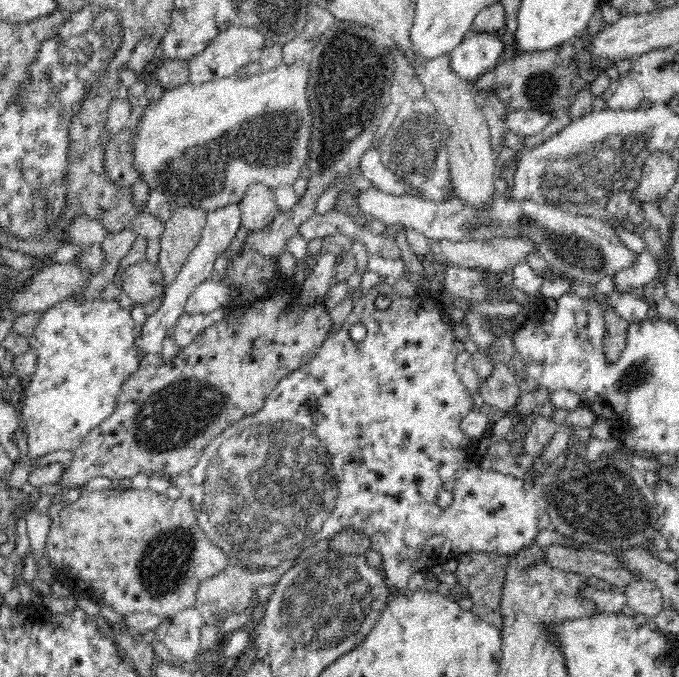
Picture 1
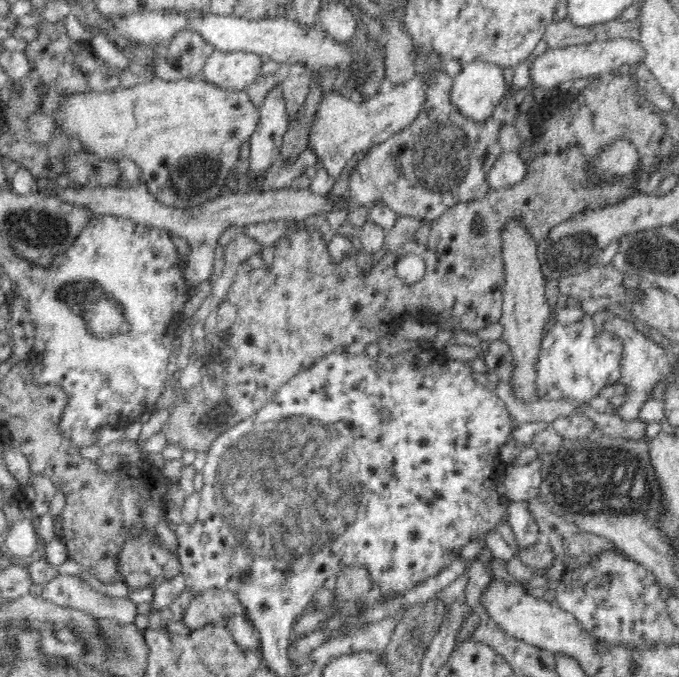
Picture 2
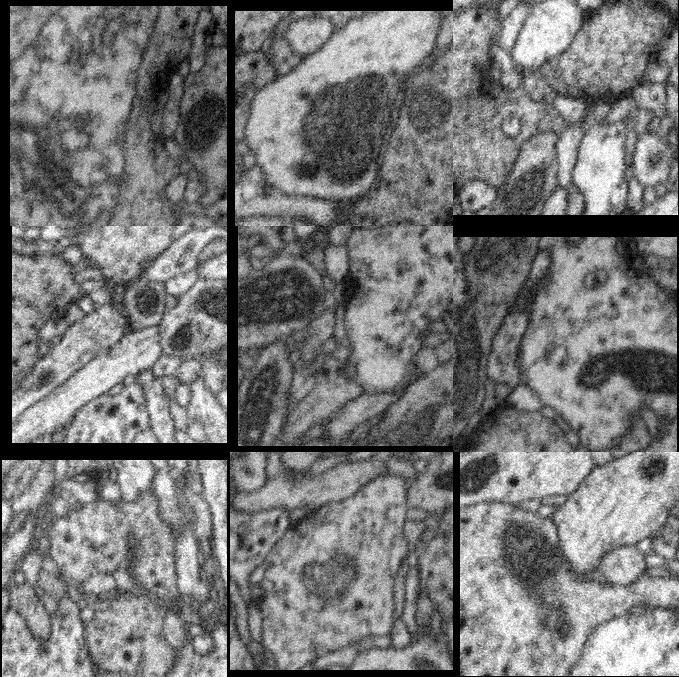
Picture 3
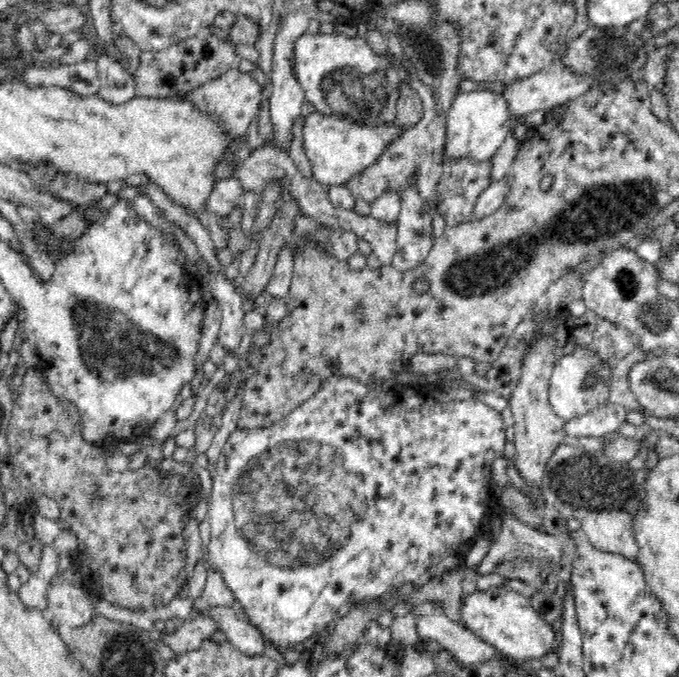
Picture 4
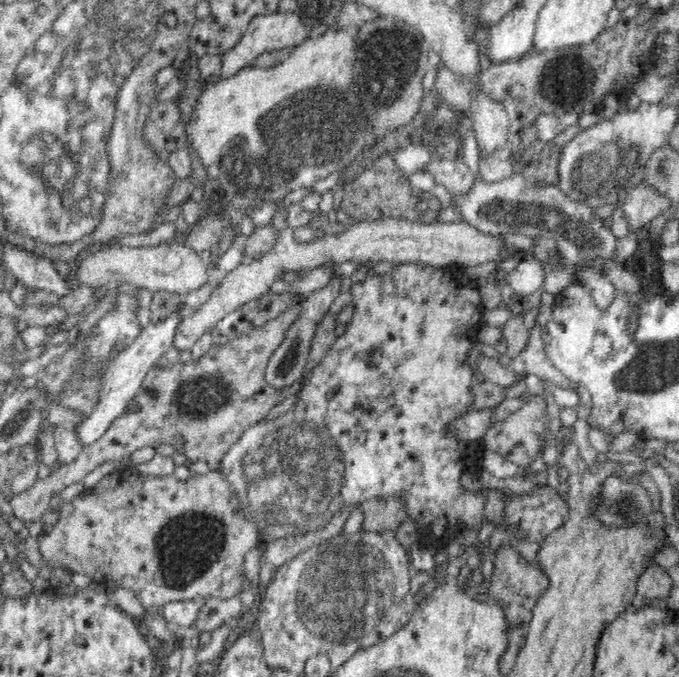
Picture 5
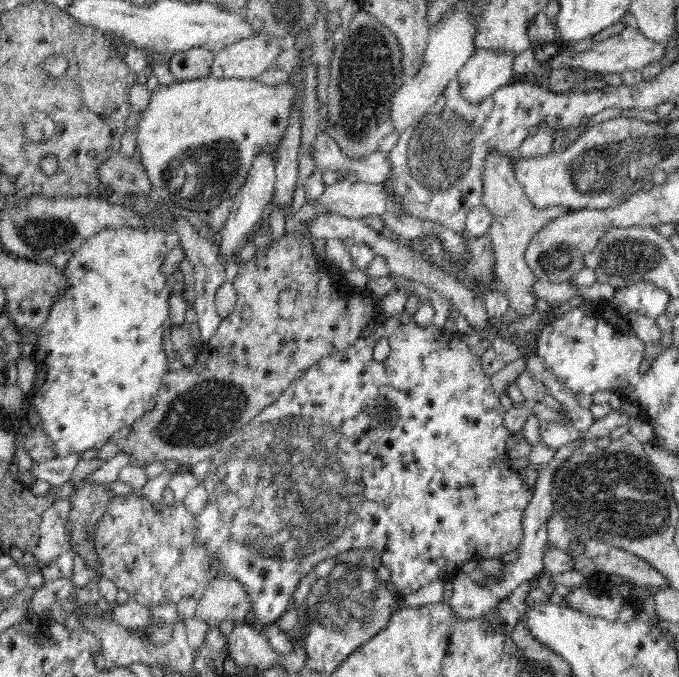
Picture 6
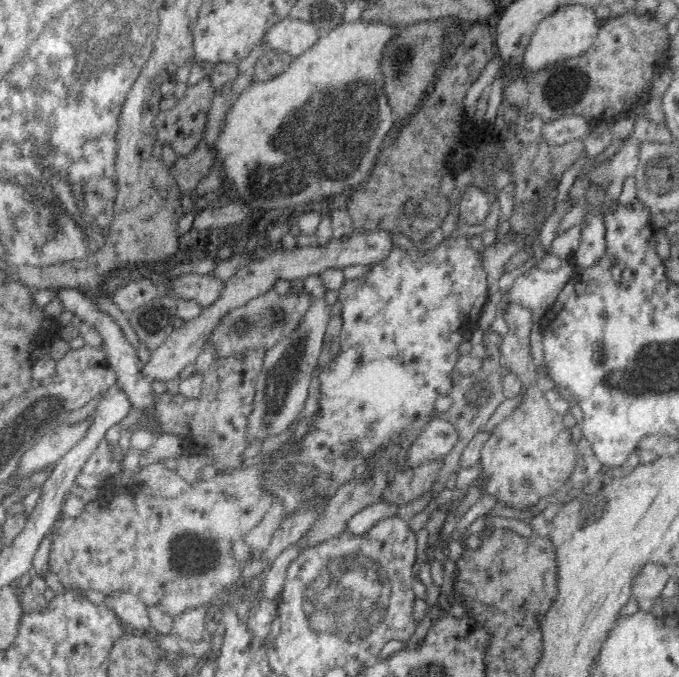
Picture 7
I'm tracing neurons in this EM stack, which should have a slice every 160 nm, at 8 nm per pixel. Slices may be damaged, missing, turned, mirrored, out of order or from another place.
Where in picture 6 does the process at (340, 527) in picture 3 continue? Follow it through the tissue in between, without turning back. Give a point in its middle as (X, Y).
(350, 606)

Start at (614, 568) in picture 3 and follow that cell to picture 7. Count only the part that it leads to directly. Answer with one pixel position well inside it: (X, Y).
(652, 581)

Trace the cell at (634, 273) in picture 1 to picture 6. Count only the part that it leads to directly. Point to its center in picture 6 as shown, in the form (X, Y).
(642, 298)

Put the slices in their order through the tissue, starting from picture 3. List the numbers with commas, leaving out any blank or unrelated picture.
3, 7, 5, 1, 6, 2, 4

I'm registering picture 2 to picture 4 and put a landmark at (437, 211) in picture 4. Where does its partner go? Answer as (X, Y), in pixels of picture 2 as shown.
(427, 195)

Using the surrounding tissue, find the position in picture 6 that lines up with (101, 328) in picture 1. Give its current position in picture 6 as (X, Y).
(124, 324)

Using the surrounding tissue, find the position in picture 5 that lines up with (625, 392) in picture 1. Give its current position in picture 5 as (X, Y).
(646, 386)

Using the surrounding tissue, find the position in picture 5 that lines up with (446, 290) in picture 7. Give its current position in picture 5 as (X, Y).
(446, 281)

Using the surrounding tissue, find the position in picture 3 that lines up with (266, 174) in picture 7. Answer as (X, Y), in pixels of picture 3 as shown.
(268, 169)

